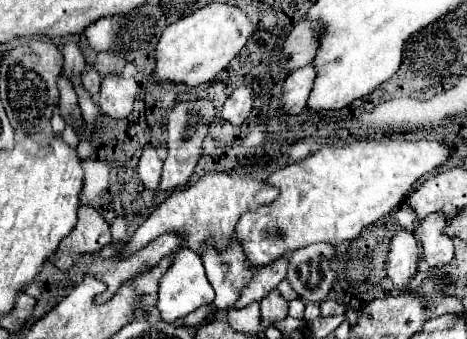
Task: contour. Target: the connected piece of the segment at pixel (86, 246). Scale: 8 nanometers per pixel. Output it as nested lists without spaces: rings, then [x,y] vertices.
[[[80,206],[78,222],[74,230],[60,242],[54,266],[66,272],[70,266],[76,264],[76,258],[84,254],[96,254],[110,242],[110,226],[104,216],[92,206]]]

